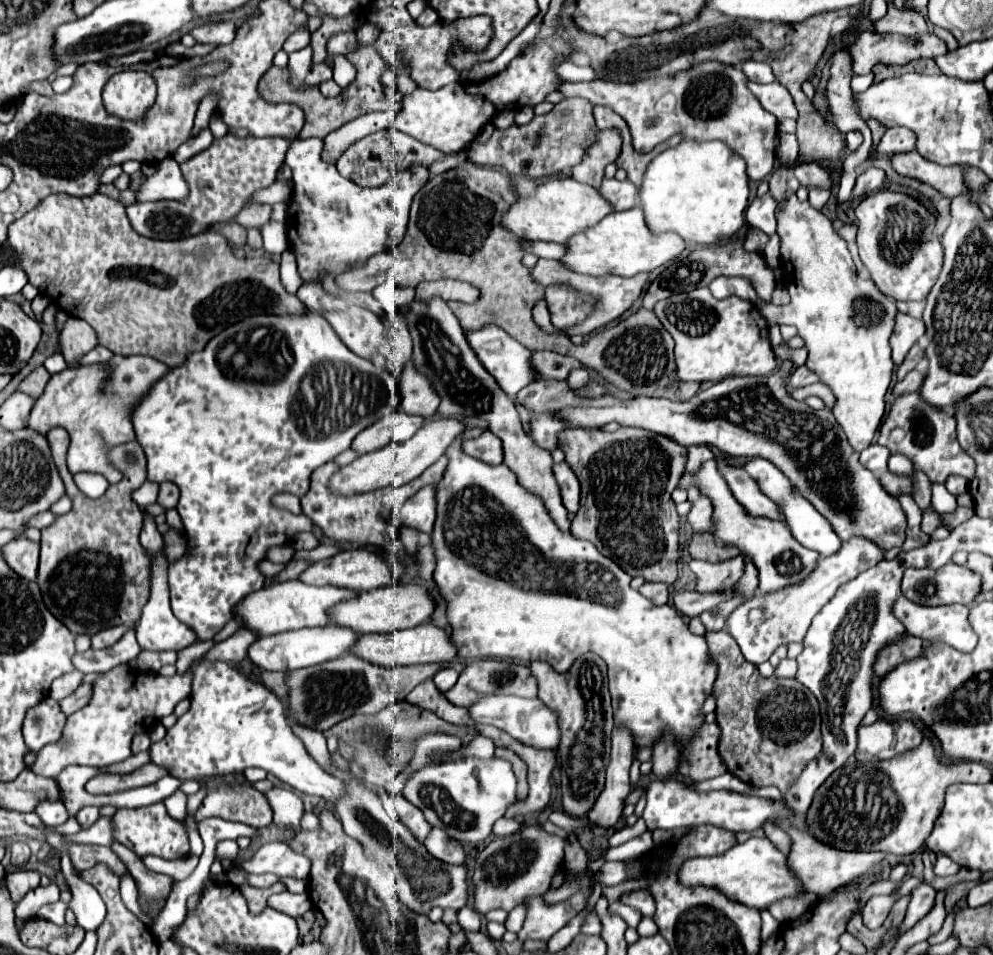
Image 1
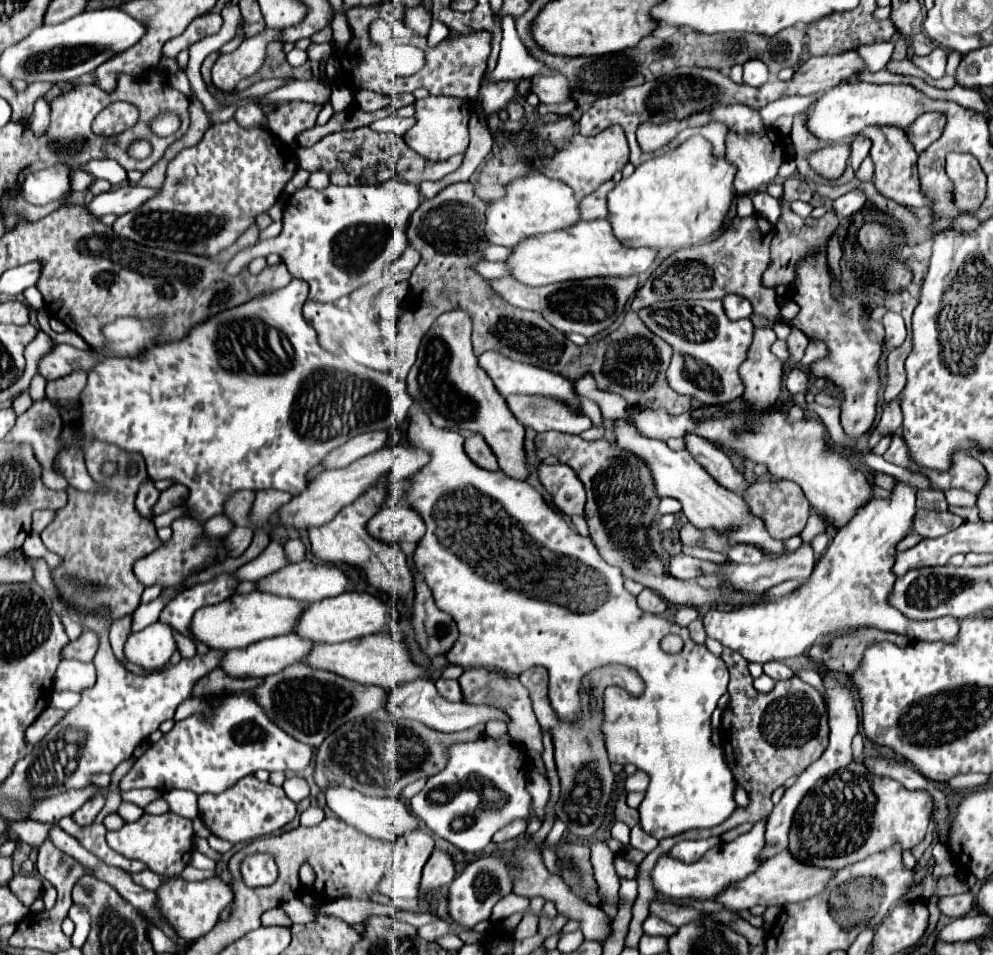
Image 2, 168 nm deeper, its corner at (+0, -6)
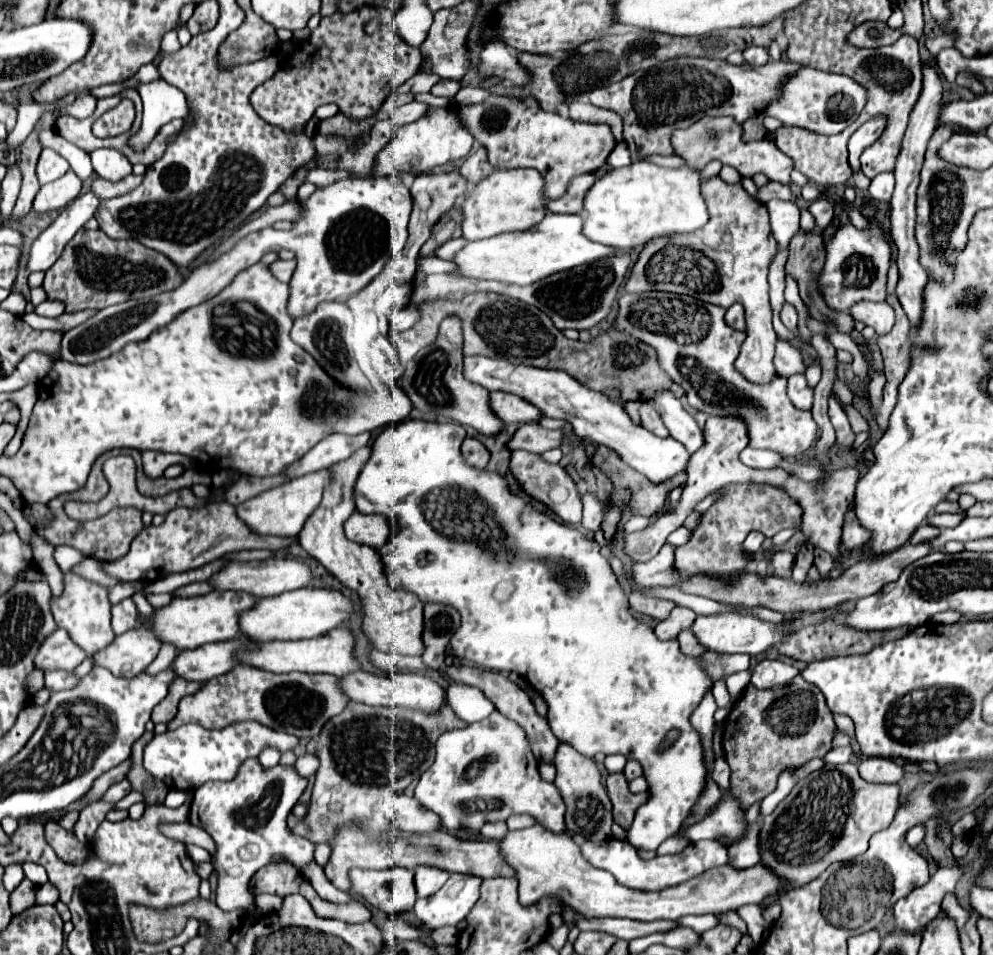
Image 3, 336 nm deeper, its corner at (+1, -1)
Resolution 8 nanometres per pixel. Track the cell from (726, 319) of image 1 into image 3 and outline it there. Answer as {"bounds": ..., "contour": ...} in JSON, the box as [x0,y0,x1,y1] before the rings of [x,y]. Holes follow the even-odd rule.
{"bounds":[619,292,817,456],"contour":[[[671,292],[623,294],[619,300],[619,330],[633,334],[637,340],[653,346],[659,354],[661,368],[679,384],[693,408],[713,416],[741,416],[749,426],[749,446],[767,448],[781,456],[799,456],[817,440],[817,424],[811,412],[799,410],[787,398],[787,388],[759,388],[733,368],[745,332],[725,322],[725,308]]]}

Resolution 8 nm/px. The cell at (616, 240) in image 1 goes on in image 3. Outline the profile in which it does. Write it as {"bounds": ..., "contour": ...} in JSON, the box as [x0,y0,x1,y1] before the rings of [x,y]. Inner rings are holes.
{"bounds":[453,214,619,286],"contour":[[[549,214],[545,222],[539,222],[529,230],[507,232],[487,240],[469,242],[461,252],[457,252],[453,262],[457,262],[459,272],[465,276],[527,286],[551,274],[571,270],[581,264],[591,264],[615,254],[619,254],[619,250],[615,250],[613,246],[585,238],[583,218],[579,218],[577,214]]]}

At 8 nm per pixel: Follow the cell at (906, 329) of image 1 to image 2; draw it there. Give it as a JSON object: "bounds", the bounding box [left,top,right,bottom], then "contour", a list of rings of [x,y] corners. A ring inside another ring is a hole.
{"bounds":[880,311,906,349],"contour":[[[886,311],[886,315],[882,317],[880,321],[884,325],[884,345],[886,349],[894,349],[894,347],[900,347],[902,341],[906,339],[906,327],[904,327],[904,319],[898,315],[898,313],[892,313],[892,311]]]}

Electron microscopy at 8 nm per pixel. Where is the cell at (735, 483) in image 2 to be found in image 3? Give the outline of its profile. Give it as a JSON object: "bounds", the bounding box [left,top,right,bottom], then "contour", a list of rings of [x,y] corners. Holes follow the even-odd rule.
{"bounds":[649,392,705,454],"contour":[[[661,392],[657,398],[649,400],[649,404],[663,418],[663,424],[667,426],[669,434],[675,440],[679,440],[687,448],[689,454],[697,452],[705,444],[703,430],[697,426],[697,422],[691,418],[691,414],[683,410],[681,402],[673,394]]]}

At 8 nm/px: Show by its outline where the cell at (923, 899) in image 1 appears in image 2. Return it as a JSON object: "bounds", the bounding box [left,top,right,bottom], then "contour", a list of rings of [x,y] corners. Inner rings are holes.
{"bounds":[938,893,976,919],"contour":[[[962,893],[962,895],[952,895],[952,897],[940,897],[938,907],[940,907],[942,913],[946,913],[948,917],[954,917],[954,919],[966,917],[970,911],[976,909],[972,893]]]}

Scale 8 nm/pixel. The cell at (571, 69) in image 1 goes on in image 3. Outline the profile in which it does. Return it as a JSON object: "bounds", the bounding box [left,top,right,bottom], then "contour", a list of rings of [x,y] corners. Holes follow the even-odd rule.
{"bounds":[431,80,461,98],"contour":[[[439,80],[439,82],[431,88],[431,94],[455,98],[455,94],[459,92],[459,88],[461,88],[461,82],[459,82],[459,80]]]}

